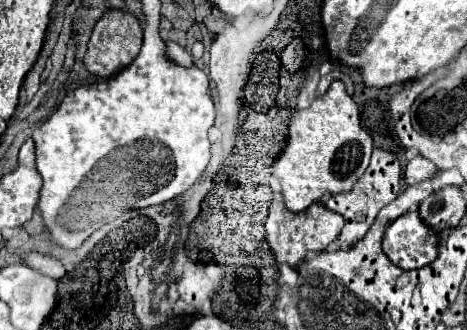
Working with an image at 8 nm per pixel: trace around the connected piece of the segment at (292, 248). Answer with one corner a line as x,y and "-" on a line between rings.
274,192
270,208
268,208
268,218
266,218
266,238
268,244
274,252
276,262
286,262
290,266
298,266
298,262
304,260
306,252
316,250
322,252
326,246
340,234
344,226
344,218
338,212
332,212
324,204
312,204
312,208
306,208
304,212
288,212
282,200
280,192

